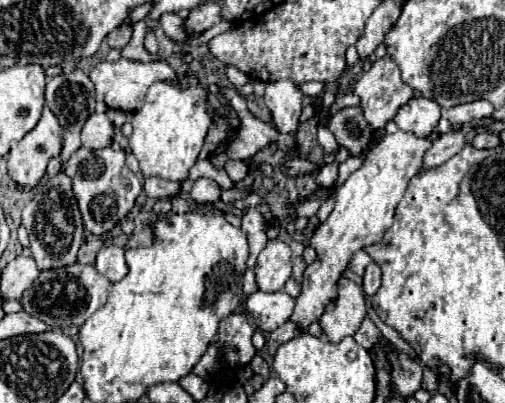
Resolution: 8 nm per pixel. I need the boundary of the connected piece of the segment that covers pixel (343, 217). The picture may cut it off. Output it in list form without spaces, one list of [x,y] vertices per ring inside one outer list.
[[[402,130],[396,134],[384,134],[366,154],[362,168],[358,168],[342,186],[334,190],[336,206],[310,238],[310,246],[316,250],[316,260],[304,270],[302,290],[296,298],[294,314],[290,316],[300,330],[306,330],[334,306],[338,296],[338,280],[348,268],[352,256],[384,238],[386,230],[392,226],[394,210],[404,196],[408,180],[420,172],[424,152],[430,148],[430,144],[432,142],[428,138],[416,138],[414,134]]]

